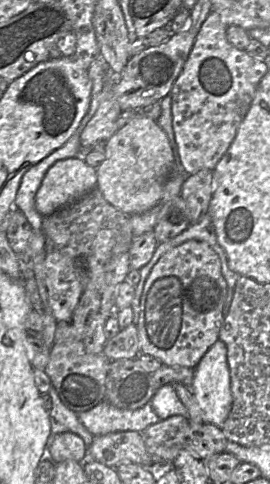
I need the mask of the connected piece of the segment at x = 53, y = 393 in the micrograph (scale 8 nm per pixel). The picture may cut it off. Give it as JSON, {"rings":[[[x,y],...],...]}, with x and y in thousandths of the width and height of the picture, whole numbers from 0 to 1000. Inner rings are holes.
{"rings":[[[189,798],[178,814],[193,826],[193,843],[181,853],[193,901],[263,893],[296,901],[315,919],[330,924],[348,901],[296,872],[289,855],[233,835],[200,798]]]}

